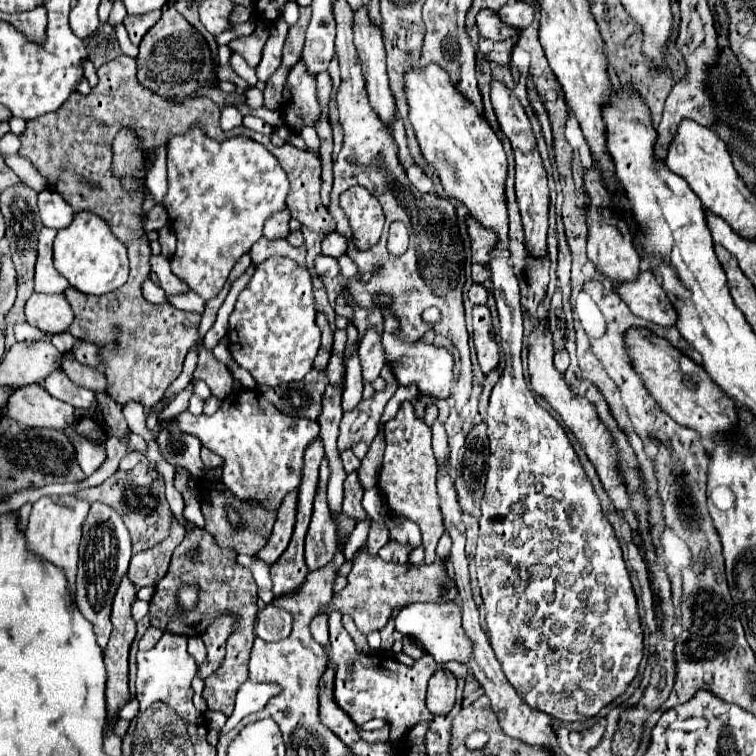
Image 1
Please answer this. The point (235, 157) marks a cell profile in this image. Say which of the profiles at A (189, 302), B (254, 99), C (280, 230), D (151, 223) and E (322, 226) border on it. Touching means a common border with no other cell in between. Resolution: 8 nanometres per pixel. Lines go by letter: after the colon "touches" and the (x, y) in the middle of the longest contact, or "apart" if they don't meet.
A: touches (197, 294)
B: apart
C: touches (271, 217)
D: touches (166, 213)
E: touches (286, 175)

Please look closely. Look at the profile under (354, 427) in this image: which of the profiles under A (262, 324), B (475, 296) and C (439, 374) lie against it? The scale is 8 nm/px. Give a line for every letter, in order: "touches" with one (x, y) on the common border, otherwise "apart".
A: apart
B: apart
C: touches (392, 373)

